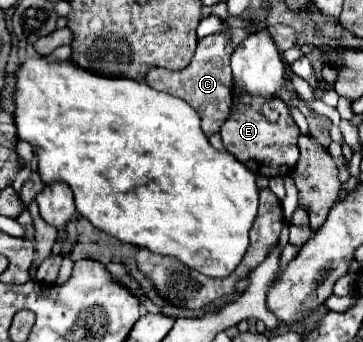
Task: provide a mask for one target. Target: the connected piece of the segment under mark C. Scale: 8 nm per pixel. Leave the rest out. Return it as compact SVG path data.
M225 29L219 33L213 33L197 43L197 51L191 59L191 65L177 73L169 73L165 69L151 69L145 77L145 83L155 89L169 93L173 97L179 97L187 101L201 117L201 127L205 135L217 133L223 125L223 121L231 113L231 101L233 101L233 79L231 79L231 67L229 59L233 49L247 37L249 33L245 29Z

